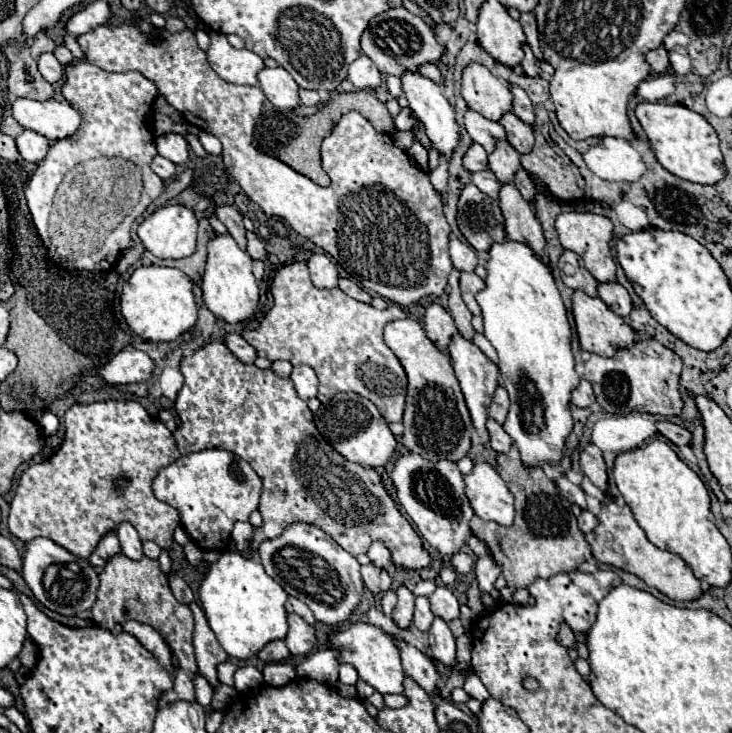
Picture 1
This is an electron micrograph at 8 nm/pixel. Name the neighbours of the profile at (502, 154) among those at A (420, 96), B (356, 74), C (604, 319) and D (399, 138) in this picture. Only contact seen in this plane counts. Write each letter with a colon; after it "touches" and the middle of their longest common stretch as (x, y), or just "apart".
A: apart
B: apart
C: apart
D: apart

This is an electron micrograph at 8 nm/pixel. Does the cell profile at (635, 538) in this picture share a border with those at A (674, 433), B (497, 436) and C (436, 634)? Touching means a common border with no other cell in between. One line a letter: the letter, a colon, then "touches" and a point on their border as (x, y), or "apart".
A: apart
B: apart
C: apart

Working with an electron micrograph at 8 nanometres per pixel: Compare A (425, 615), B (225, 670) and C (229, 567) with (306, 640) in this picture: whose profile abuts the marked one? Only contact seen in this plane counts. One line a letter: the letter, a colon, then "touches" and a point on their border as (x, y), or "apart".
A: apart
B: apart
C: touches (287, 625)

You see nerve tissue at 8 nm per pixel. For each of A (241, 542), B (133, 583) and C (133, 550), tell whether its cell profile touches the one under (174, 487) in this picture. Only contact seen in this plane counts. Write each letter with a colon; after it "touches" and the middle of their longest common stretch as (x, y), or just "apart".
A: touches (233, 527)
B: apart
C: apart

